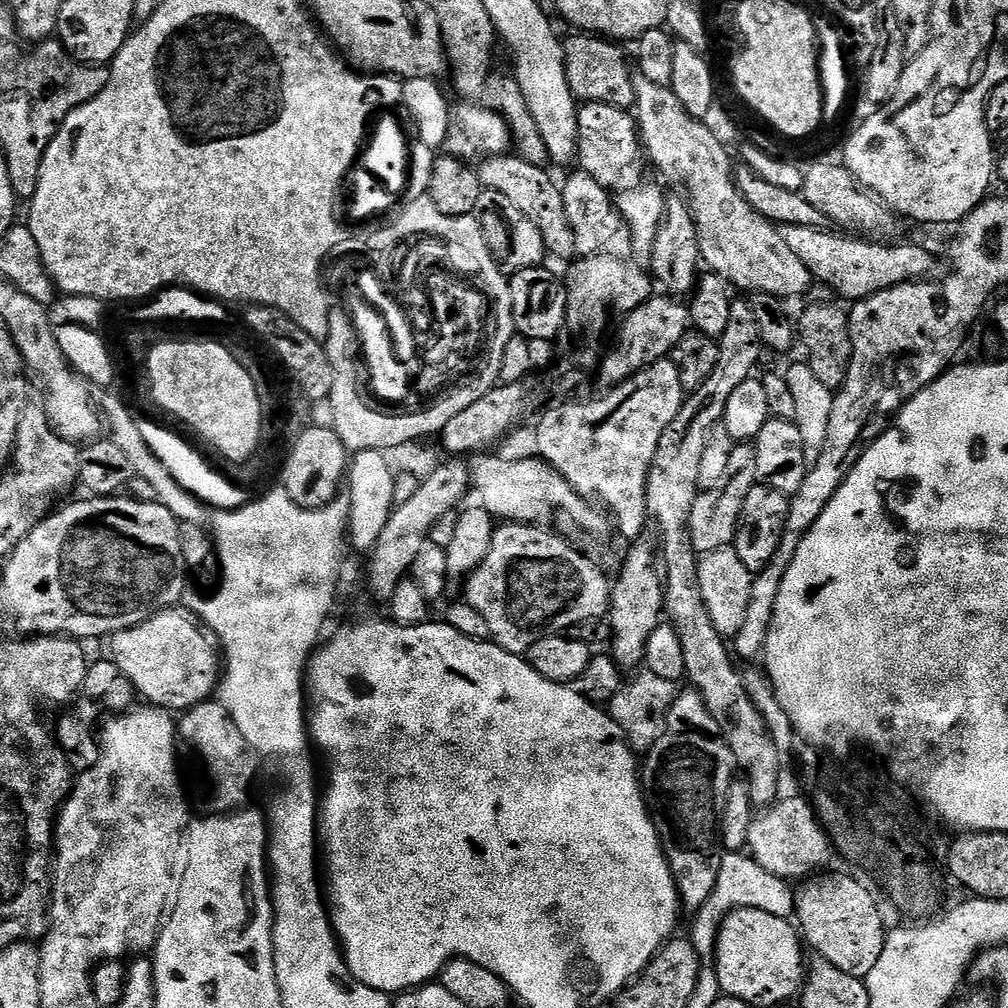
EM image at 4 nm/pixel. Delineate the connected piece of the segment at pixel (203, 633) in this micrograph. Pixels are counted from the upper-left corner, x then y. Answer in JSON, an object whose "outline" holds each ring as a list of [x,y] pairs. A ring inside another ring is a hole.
{"outline":[[[184,606],[163,608],[155,612],[149,620],[144,620],[133,628],[114,632],[110,637],[112,643],[111,659],[122,670],[122,674],[130,681],[133,689],[145,696],[149,705],[169,710],[187,710],[195,704],[203,704],[208,696],[217,691],[222,679],[222,656],[214,643],[213,637],[206,631],[196,613],[188,611]]]}

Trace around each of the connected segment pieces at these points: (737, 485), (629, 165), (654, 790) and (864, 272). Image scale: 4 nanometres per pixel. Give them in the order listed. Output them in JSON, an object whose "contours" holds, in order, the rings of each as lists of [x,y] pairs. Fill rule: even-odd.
{"contours":[[[[748,442],[737,443],[718,486],[703,489],[694,502],[694,510],[690,510],[690,542],[694,542],[696,553],[713,552],[735,545],[742,502],[746,502],[746,494],[750,494],[750,490],[758,483],[757,474],[755,447]]],[[[604,102],[581,103],[576,117],[578,118],[578,157],[579,171],[590,174],[598,186],[609,190],[632,190],[637,187],[640,180],[640,156],[642,160],[642,145],[640,143],[640,129],[635,115],[627,108],[618,106],[606,106]]],[[[694,690],[687,691],[681,691],[677,695],[668,711],[668,723],[664,726],[664,732],[643,757],[642,787],[683,911],[694,914],[702,906],[706,906],[710,890],[714,890],[714,885],[718,883],[718,870],[722,870],[724,852],[720,842],[720,823],[726,806],[726,794],[730,794],[730,786],[735,777],[732,775],[737,775],[738,765],[730,746],[724,741],[722,730],[718,730],[718,722],[714,722],[710,710],[706,710],[706,702],[702,702],[702,698]]],[[[779,225],[782,234],[782,242],[786,242],[786,247],[801,260],[802,266],[810,270],[813,281],[825,284],[828,288],[833,288],[841,301],[855,302],[865,300],[882,290],[890,290],[899,284],[909,284],[912,280],[923,280],[933,275],[932,267],[936,260],[932,257],[932,252],[928,248],[923,248],[920,244],[888,244],[892,242],[877,242],[872,238],[860,238],[855,240],[855,235],[840,234],[835,236],[828,228],[811,228],[810,226],[786,226]]]]}

